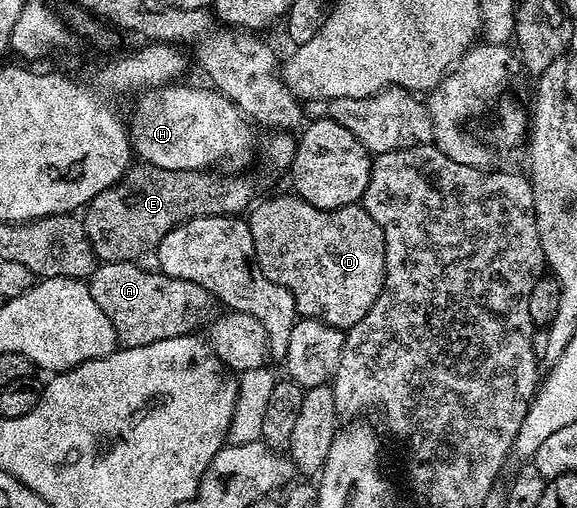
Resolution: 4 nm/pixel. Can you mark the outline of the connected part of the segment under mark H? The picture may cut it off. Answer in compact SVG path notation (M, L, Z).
M170 83L159 89L146 89L140 94L137 106L133 109L133 118L127 121L129 140L134 154L144 164L163 167L167 171L202 171L212 170L212 165L225 165L230 174L237 175L240 169L245 169L253 161L253 133L249 130L250 122L232 103L212 87L196 89L186 83Z

